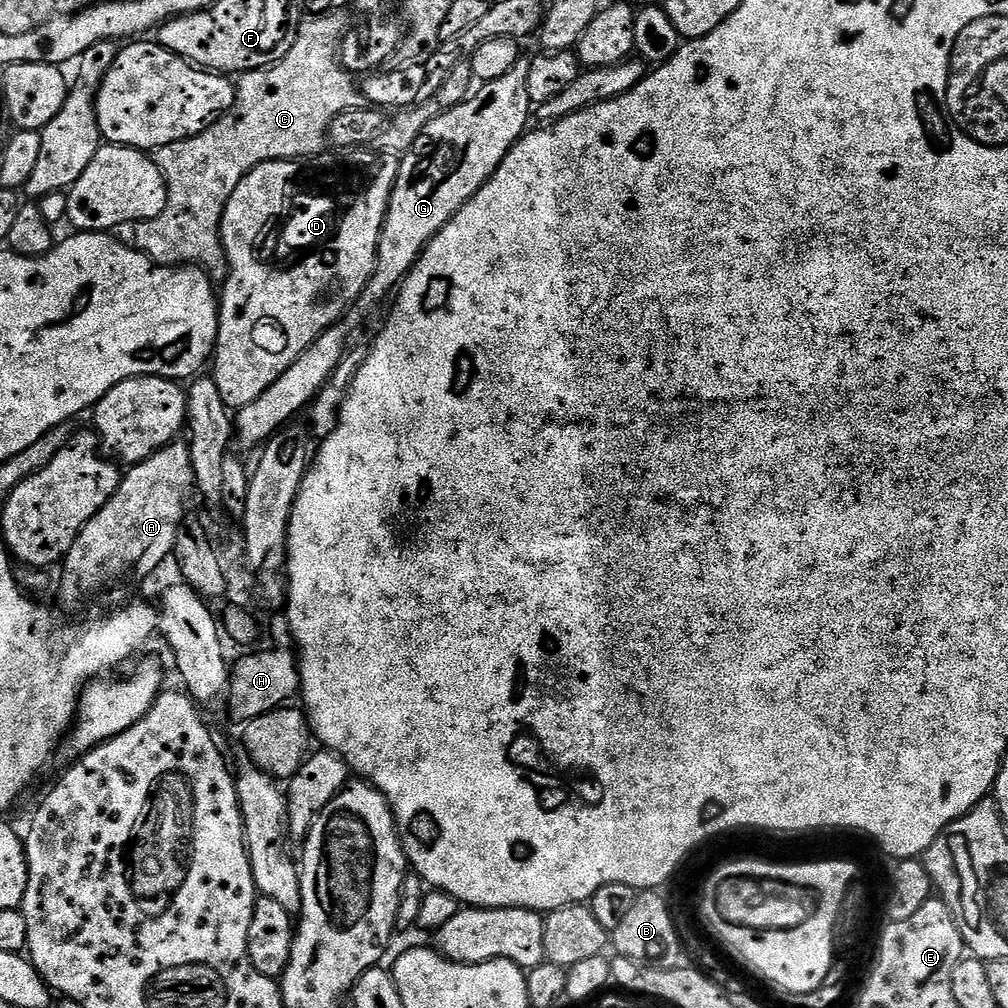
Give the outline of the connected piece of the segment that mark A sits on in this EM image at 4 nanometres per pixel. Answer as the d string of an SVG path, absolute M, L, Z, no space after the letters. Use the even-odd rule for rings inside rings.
M184 442L167 444L141 464L131 465L121 475L118 490L112 495L110 502L106 502L106 506L102 506L102 510L94 514L90 522L86 522L84 529L76 535L74 546L70 546L64 557L64 573L60 576L61 598L68 604L76 604L87 596L96 596L99 592L122 583L127 576L140 580L143 576L150 575L167 556L169 559L176 551L176 538L185 523L184 511L188 508L188 499L194 496L195 483L190 450Z

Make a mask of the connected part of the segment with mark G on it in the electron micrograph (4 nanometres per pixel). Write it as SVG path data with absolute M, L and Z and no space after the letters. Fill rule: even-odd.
M521 58L514 62L510 74L506 74L497 80L490 80L479 85L480 89L472 97L461 99L460 103L453 104L452 107L441 110L438 115L431 120L416 138L416 143L403 153L398 170L398 178L394 182L392 197L386 210L386 218L382 226L382 234L378 238L378 258L374 266L374 272L366 288L362 290L360 297L355 304L348 309L343 320L338 324L332 324L305 350L301 356L275 380L272 385L254 402L250 402L246 407L239 409L234 416L234 436L237 441L240 440L248 448L259 449L261 445L275 436L281 428L285 427L300 411L307 409L315 401L316 396L328 385L328 380L338 370L338 366L344 361L345 356L349 355L350 348L348 343L352 340L352 331L383 302L384 299L391 297L399 289L404 277L408 275L416 264L416 259L424 253L426 245L450 222L450 218L478 190L488 181L498 170L498 166L506 158L506 154L513 146L520 141L529 127L528 116L533 115L534 105L528 87L526 78L530 74L531 59Z

